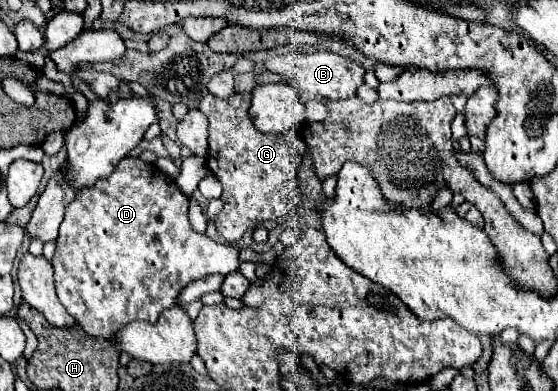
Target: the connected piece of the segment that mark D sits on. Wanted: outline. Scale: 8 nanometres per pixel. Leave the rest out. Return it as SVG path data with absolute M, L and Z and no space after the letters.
M126 156L116 164L116 170L108 178L84 188L66 208L52 258L54 286L58 300L88 334L112 338L116 330L134 320L156 322L162 310L176 304L180 290L190 282L208 274L226 276L238 270L240 250L232 244L212 242L206 234L194 232L188 220L188 206L188 198L158 166L136 156Z

